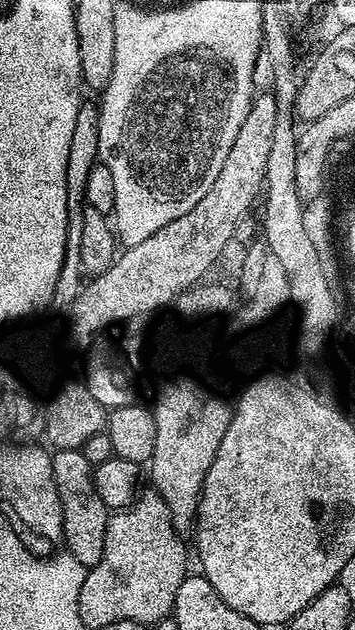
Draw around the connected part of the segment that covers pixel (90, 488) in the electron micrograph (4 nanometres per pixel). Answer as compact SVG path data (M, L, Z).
M81 448L62 449L53 454L54 482L58 488L58 494L62 500L62 541L65 548L80 563L87 567L100 563L100 555L104 555L104 535L106 534L106 522L108 520L108 508L94 487L94 474L92 462Z

